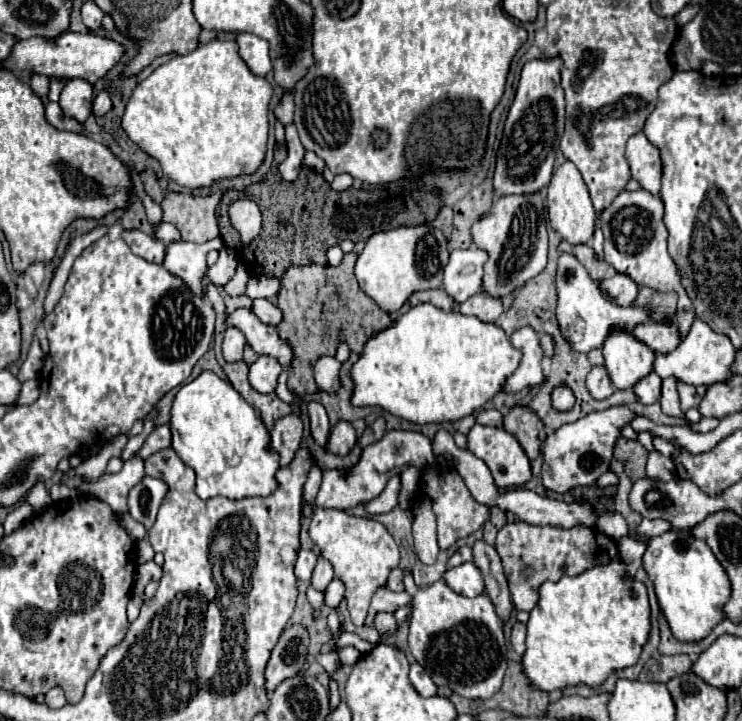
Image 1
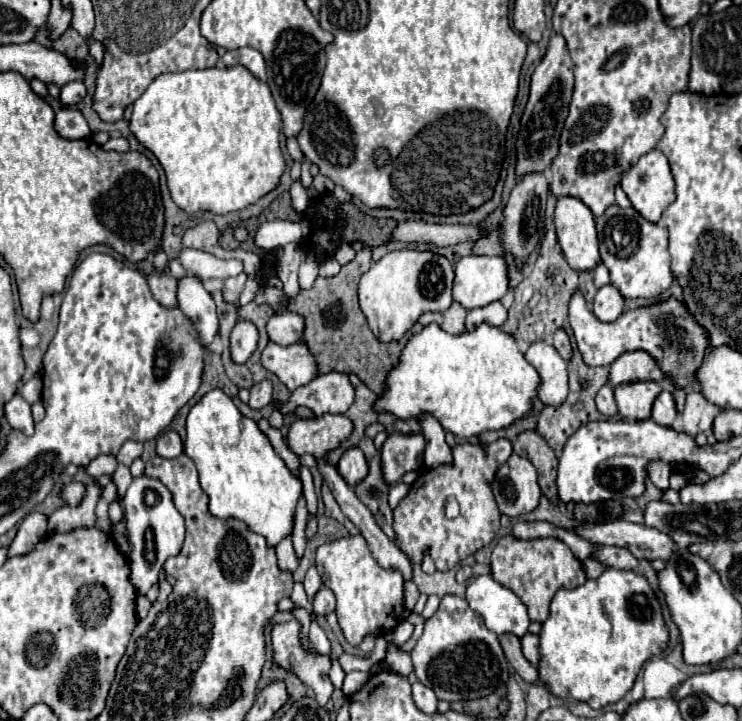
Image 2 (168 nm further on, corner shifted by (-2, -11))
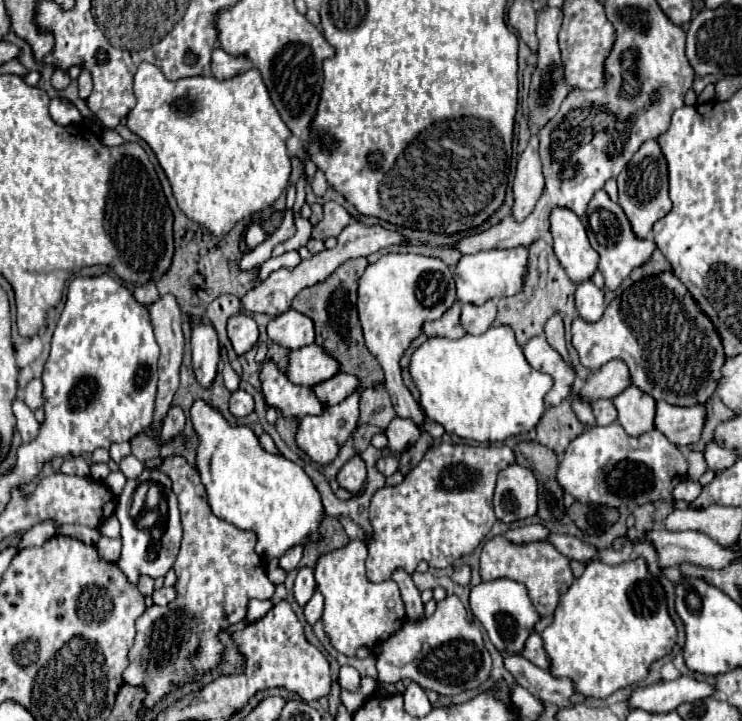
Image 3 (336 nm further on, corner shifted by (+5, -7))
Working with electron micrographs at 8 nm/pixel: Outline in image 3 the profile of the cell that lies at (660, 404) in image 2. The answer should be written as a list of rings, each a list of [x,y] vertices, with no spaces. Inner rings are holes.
[[[657,401],[655,429],[659,429],[671,443],[679,447],[697,441],[697,435],[701,433],[701,419],[705,419],[701,405],[677,407],[665,401]]]

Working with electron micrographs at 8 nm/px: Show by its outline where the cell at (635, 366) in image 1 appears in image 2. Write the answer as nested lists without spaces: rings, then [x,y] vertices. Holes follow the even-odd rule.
[[[654,381],[628,383],[614,389],[618,411],[624,421],[646,421],[652,413],[652,403],[660,395],[662,387]]]

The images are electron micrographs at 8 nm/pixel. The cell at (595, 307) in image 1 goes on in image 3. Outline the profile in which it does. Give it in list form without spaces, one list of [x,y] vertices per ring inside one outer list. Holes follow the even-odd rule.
[[[661,273],[631,285],[625,291],[625,295],[615,297],[609,303],[605,315],[599,321],[587,323],[581,317],[577,317],[571,325],[571,333],[573,333],[573,347],[577,349],[579,359],[585,367],[595,371],[611,359],[623,359],[631,369],[633,385],[641,387],[653,399],[663,399],[667,403],[681,407],[705,403],[705,399],[713,395],[717,379],[721,377],[719,375],[721,363],[725,361],[721,339],[717,339],[713,323],[705,317],[705,313],[697,307],[695,299],[689,295],[687,287],[673,273]]]

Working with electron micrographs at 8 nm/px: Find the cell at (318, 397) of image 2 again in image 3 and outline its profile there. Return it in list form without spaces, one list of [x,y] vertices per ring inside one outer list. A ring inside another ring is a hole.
[[[337,373],[337,375],[333,375],[331,379],[313,385],[311,391],[315,393],[315,397],[317,397],[323,405],[337,405],[337,403],[341,403],[347,395],[351,395],[355,387],[359,387],[355,375]]]

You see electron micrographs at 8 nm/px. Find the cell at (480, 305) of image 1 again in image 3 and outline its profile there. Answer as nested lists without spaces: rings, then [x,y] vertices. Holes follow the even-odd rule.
[[[487,301],[479,307],[465,303],[461,309],[461,325],[467,333],[479,335],[491,327],[491,323],[495,321],[495,315],[497,315],[497,307],[493,301]]]

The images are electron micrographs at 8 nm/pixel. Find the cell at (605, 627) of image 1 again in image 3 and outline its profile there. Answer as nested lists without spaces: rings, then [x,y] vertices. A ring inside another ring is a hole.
[[[589,561],[581,577],[561,595],[553,623],[541,633],[553,677],[567,677],[585,697],[605,699],[617,689],[635,685],[647,677],[647,667],[671,653],[677,629],[667,613],[665,591],[649,575],[645,561],[607,565]]]

